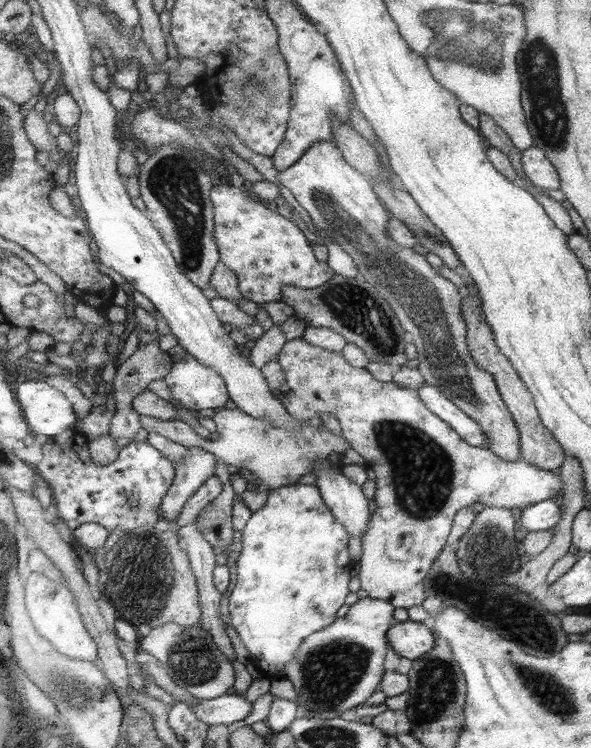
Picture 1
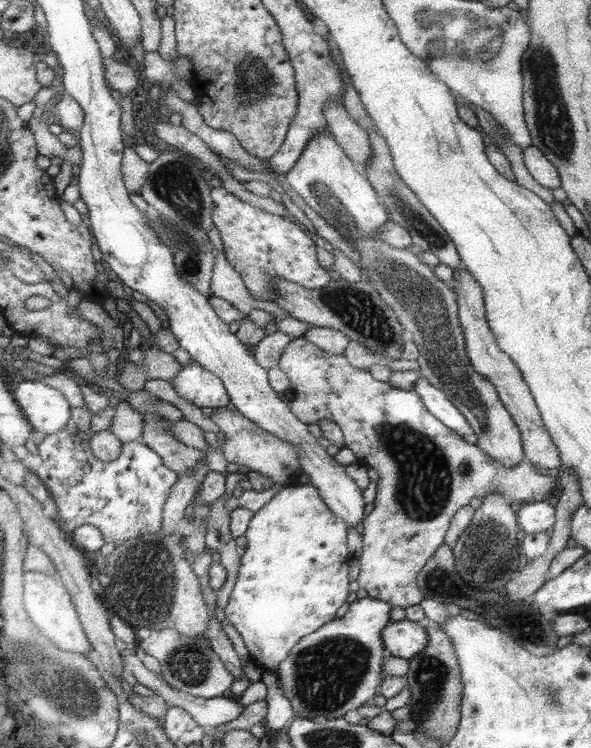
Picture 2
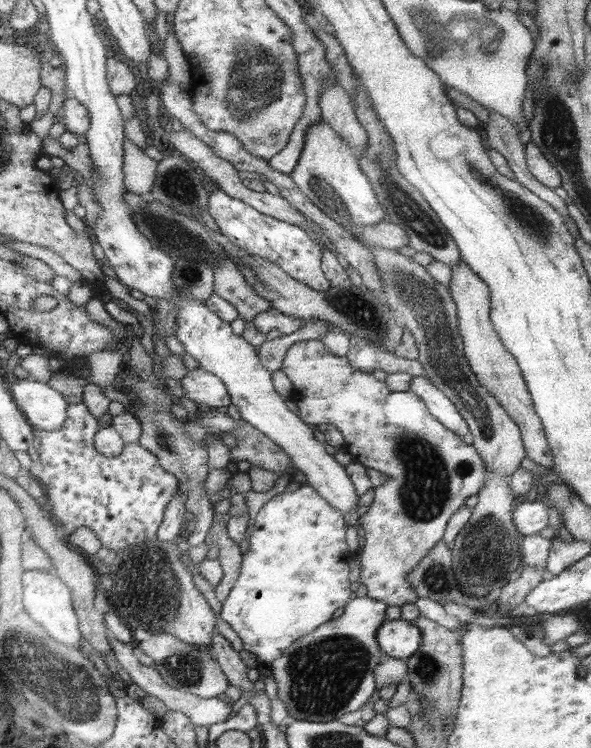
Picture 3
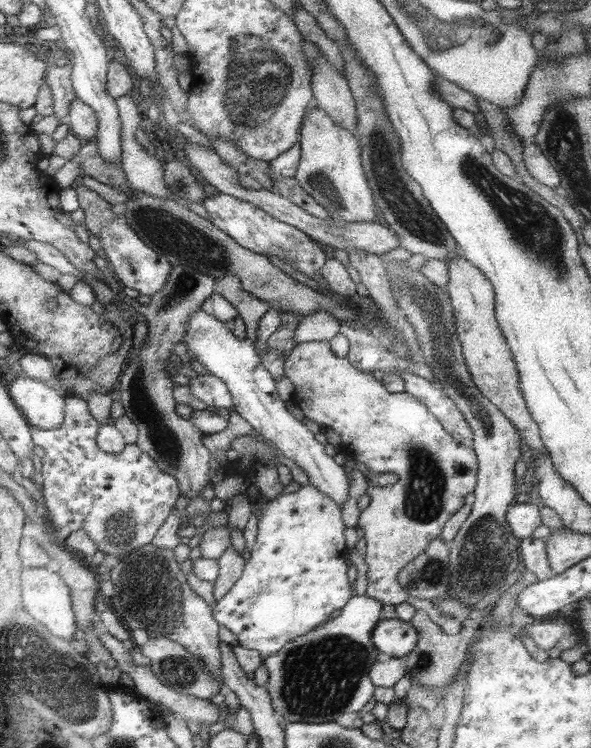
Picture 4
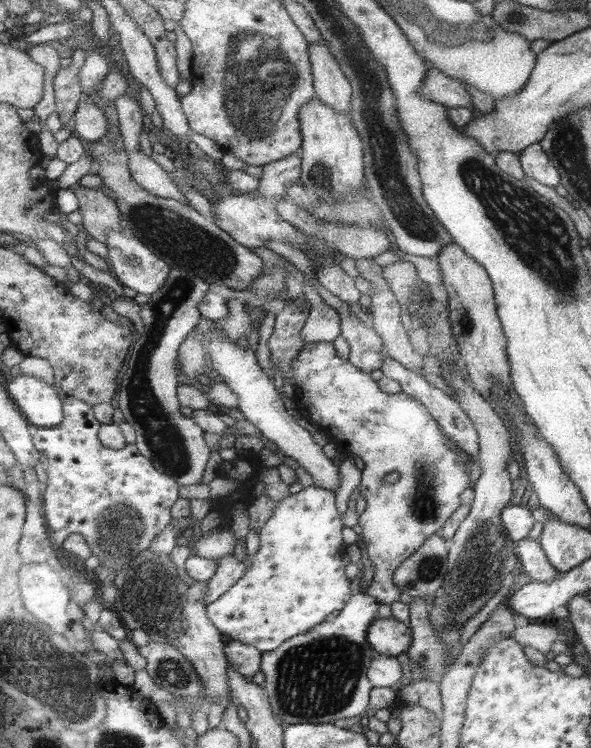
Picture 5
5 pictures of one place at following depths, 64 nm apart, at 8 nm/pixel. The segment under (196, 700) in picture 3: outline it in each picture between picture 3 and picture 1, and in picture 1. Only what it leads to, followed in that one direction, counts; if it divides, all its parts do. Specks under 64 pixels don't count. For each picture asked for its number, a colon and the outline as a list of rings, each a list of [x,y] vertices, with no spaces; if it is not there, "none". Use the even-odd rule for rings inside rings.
1: [[[227,694],[215,700],[199,700],[197,706],[199,720],[213,724],[225,724],[229,728],[241,726],[245,718],[253,712],[253,702],[247,700],[245,694]]]
2: [[[121,646],[121,650],[123,650],[123,658],[125,658],[125,664],[127,664],[127,670],[131,670],[133,674],[135,674],[135,678],[141,682],[141,684],[145,684],[145,686],[149,686],[151,690],[155,690],[155,692],[159,692],[159,696],[169,704],[169,708],[171,706],[183,706],[201,726],[205,726],[205,728],[217,728],[217,726],[227,726],[227,724],[231,724],[231,722],[235,722],[237,718],[241,718],[241,714],[245,712],[245,708],[247,706],[243,706],[241,702],[239,702],[239,698],[233,698],[233,696],[229,696],[229,698],[225,698],[225,696],[219,696],[219,698],[199,698],[199,696],[193,696],[193,694],[189,694],[189,692],[181,692],[181,690],[177,690],[177,688],[173,688],[167,680],[161,680],[155,672],[151,672],[145,664],[143,664],[143,660],[135,654],[135,648],[127,648],[127,646]]]

